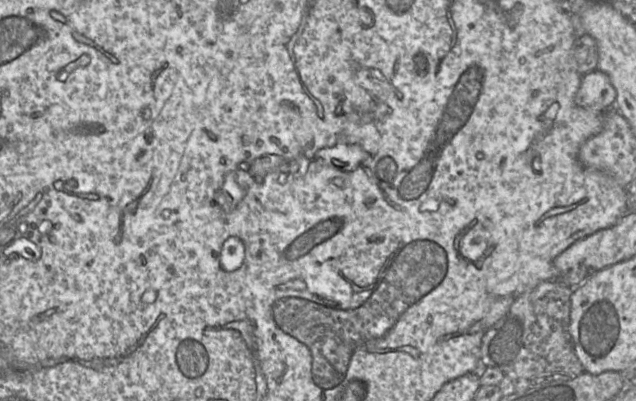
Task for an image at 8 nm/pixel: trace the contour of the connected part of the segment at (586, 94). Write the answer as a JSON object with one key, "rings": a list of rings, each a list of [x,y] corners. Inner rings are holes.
{"rings":[[[594,70],[582,76],[575,102],[583,108],[607,111],[614,106],[616,97],[617,92],[609,76],[602,71]]]}

